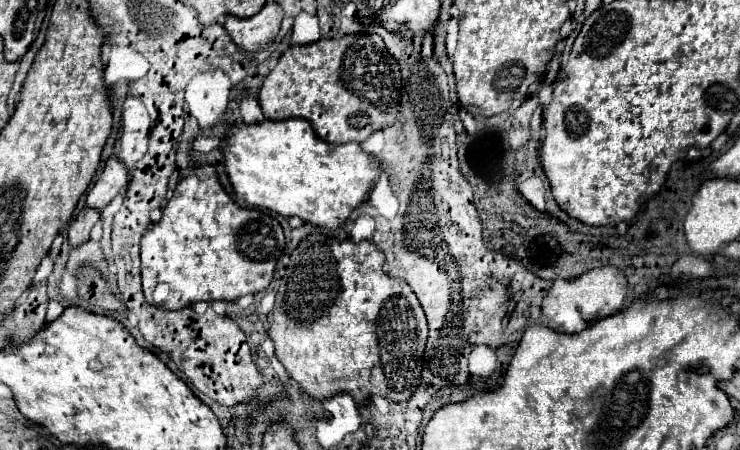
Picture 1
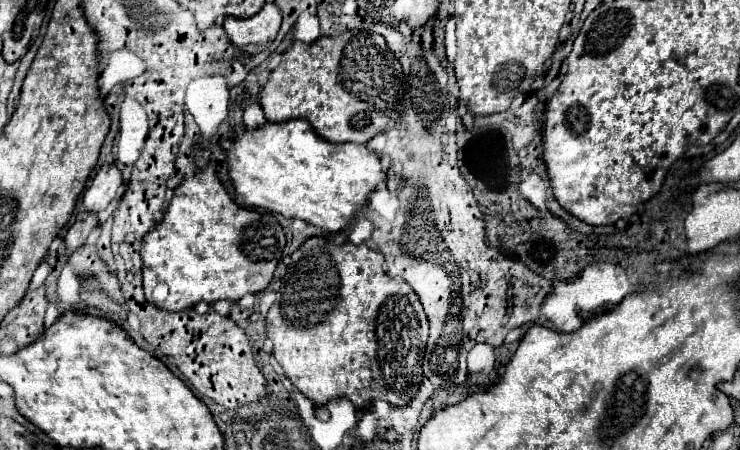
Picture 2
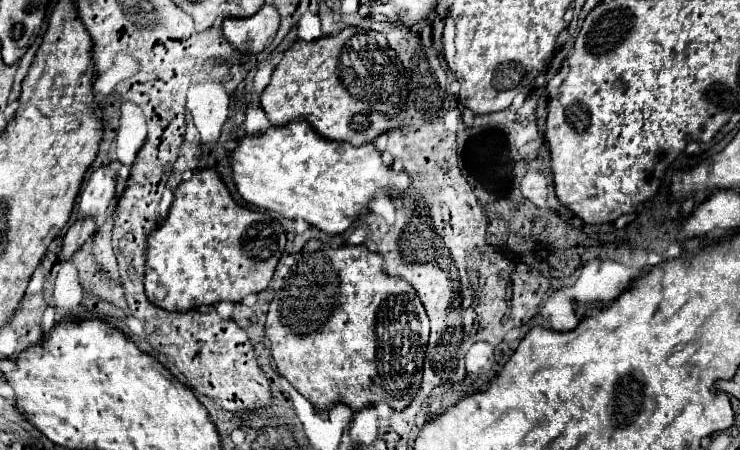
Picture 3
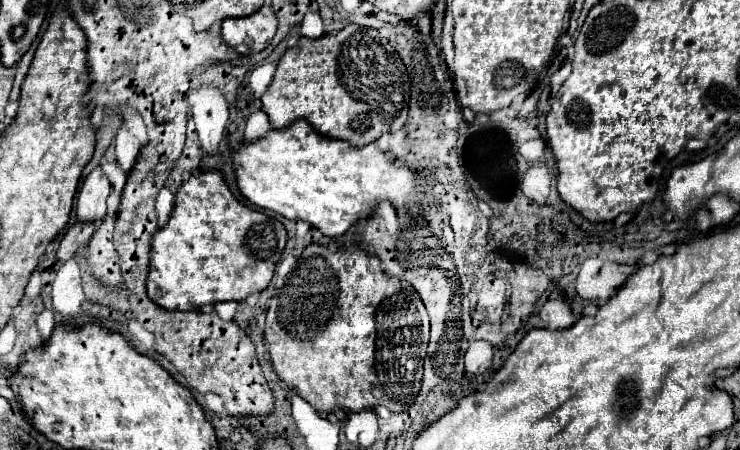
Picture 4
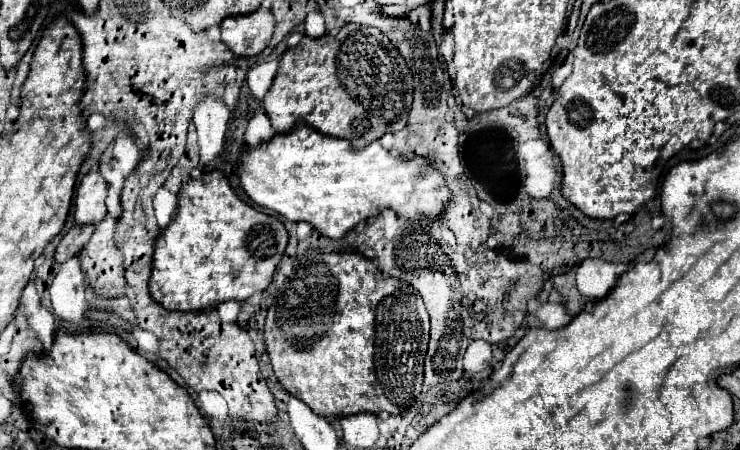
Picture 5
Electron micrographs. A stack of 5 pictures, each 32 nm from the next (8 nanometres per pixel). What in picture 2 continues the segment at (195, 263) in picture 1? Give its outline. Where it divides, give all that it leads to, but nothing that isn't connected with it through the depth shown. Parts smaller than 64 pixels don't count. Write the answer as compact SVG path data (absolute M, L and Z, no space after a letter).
M212 166L198 168L192 178L182 180L176 186L174 196L168 208L164 210L164 218L152 228L152 232L144 236L140 254L142 254L146 300L162 310L172 310L172 312L192 308L198 302L206 304L218 300L238 302L242 296L258 294L270 284L284 246L286 246L284 230L274 216L240 208L228 196Z

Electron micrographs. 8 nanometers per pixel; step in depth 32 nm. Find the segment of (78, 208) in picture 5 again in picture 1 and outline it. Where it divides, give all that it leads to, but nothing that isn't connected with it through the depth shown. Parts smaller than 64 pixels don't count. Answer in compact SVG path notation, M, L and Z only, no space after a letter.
M110 156L106 162L104 172L98 176L96 184L90 188L88 196L86 196L86 206L90 208L98 208L104 210L108 206L108 202L122 190L126 188L130 182L128 176L128 168L122 164L122 160L118 156Z

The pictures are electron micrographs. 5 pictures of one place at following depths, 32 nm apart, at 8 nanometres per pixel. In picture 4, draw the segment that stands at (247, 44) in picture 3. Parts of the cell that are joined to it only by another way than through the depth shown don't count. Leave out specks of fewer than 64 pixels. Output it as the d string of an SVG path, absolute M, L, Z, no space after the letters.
M262 6L246 18L226 18L222 22L222 36L230 48L240 54L262 52L274 38L278 18L272 6Z

